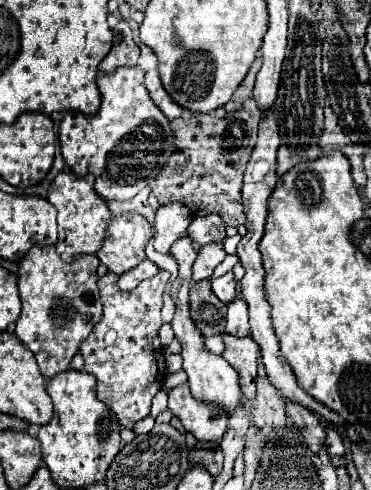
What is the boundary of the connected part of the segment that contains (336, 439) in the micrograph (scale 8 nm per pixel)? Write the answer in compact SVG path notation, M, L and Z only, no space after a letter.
M324 424L324 430L328 432L328 440L326 440L326 452L330 456L344 456L346 454L346 446L342 442L342 438L338 436L338 432L334 430L334 426Z

